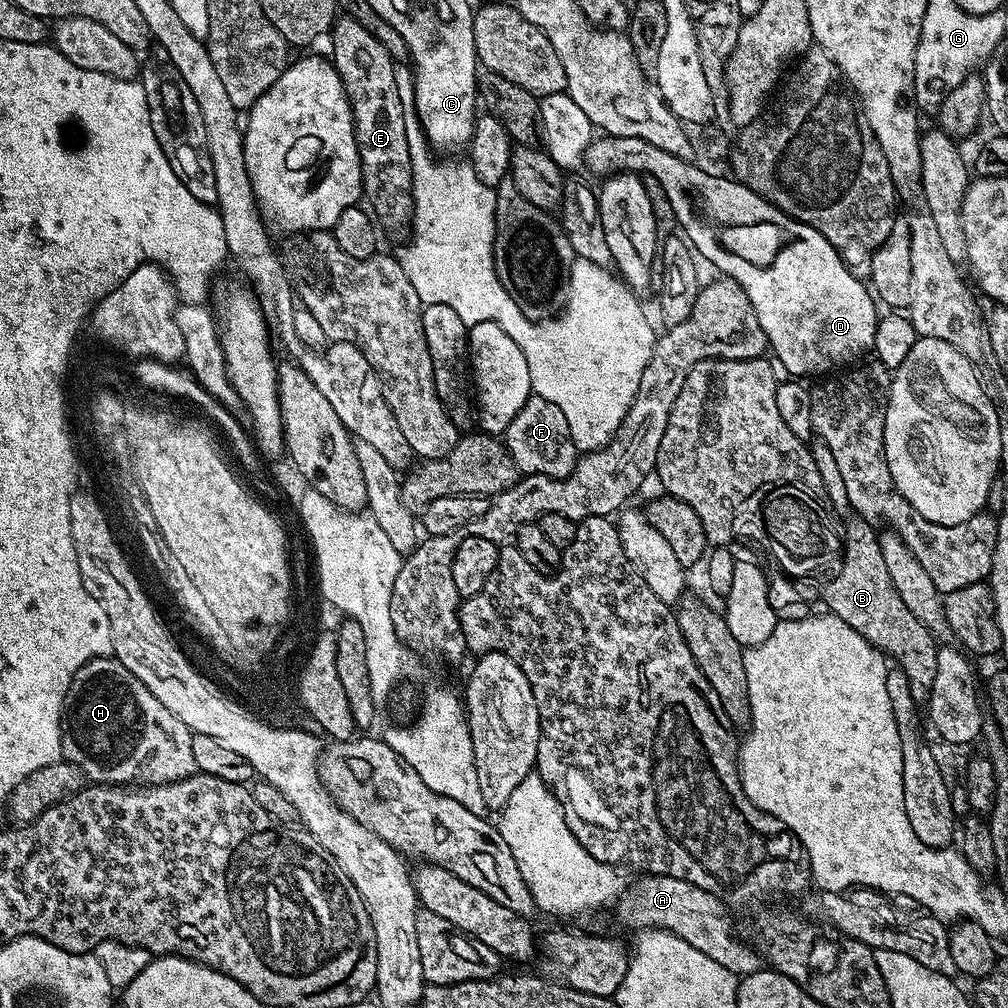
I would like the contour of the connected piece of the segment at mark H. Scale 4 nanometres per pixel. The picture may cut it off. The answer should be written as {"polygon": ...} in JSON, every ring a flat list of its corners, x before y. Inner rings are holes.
{"polygon":[[95,656,74,674,60,717,60,750,63,759,78,766,89,781,113,786,151,786,184,780,197,773,190,746,193,732,186,727,122,662,112,656]]}

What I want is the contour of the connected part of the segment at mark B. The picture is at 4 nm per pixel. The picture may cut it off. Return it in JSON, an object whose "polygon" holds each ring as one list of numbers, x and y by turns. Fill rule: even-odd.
{"polygon":[[852,514,847,517,842,531,844,561,835,576,825,583,828,585,822,590,822,597,830,604,831,615,842,618,844,624,858,630,862,638,895,661,906,674,913,698,917,702,923,701,934,686,934,674,938,670,937,637,922,622,918,622,914,614,910,614,910,606,906,606,898,590,894,590,894,582,890,582,886,562,882,559,877,525]]}

